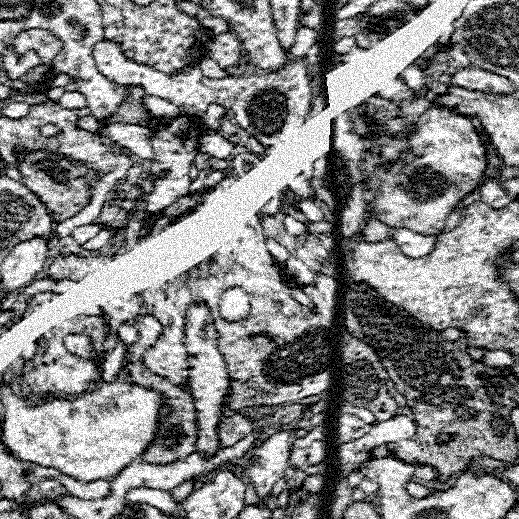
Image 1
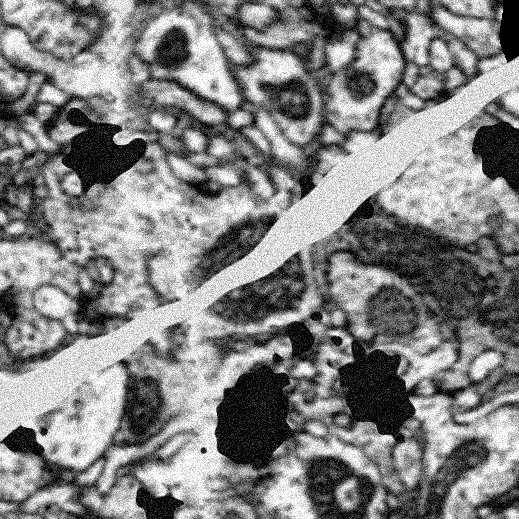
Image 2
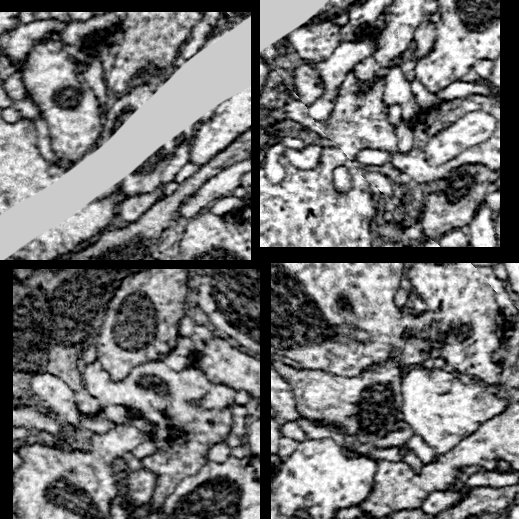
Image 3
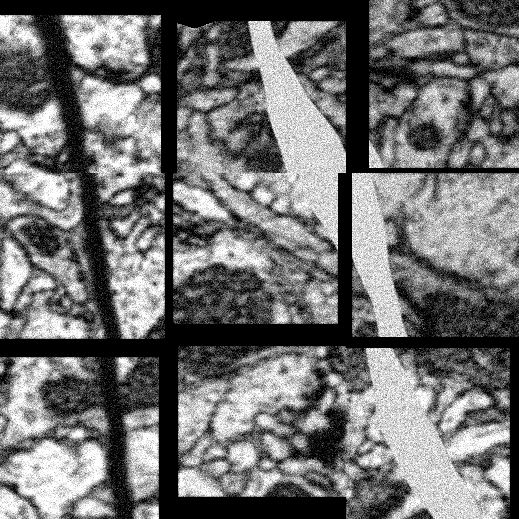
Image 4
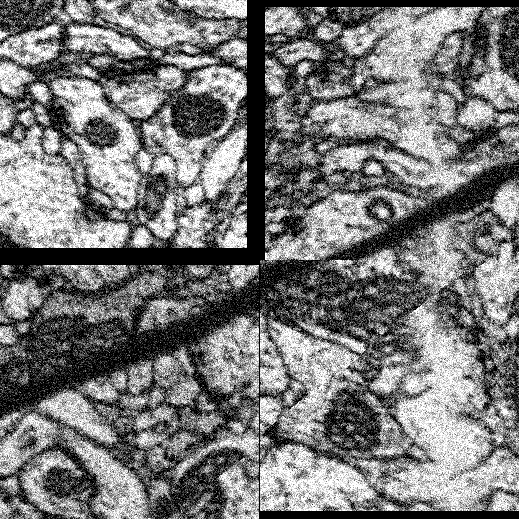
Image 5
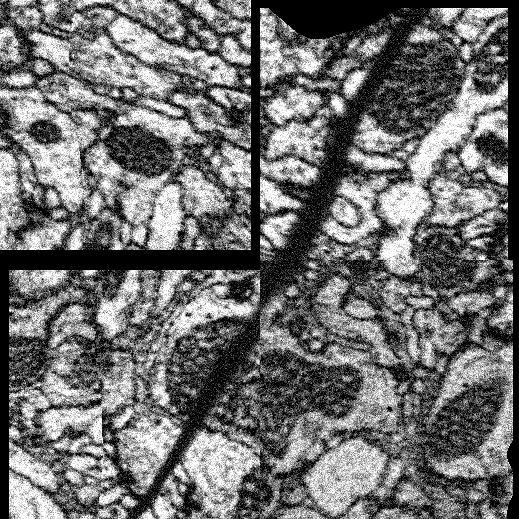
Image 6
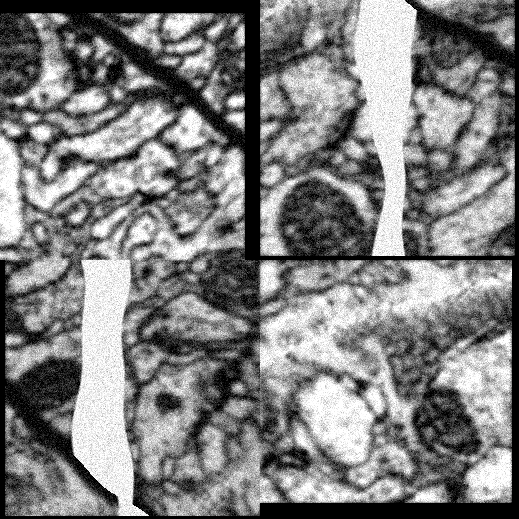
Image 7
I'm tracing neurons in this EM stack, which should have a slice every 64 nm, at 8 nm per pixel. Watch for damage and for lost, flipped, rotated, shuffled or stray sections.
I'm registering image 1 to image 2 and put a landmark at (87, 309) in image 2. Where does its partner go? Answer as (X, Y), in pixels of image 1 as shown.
(119, 362)

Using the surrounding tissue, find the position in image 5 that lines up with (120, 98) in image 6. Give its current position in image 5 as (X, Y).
(184, 58)

